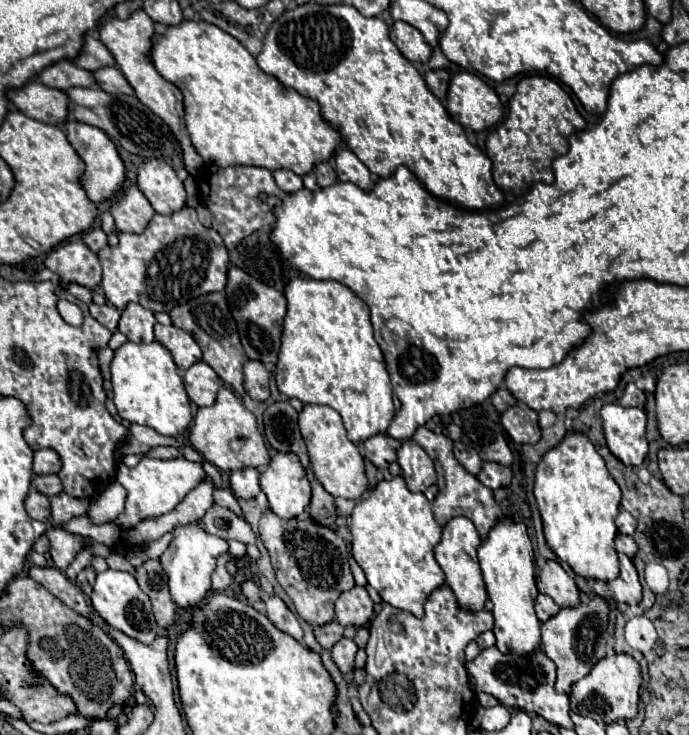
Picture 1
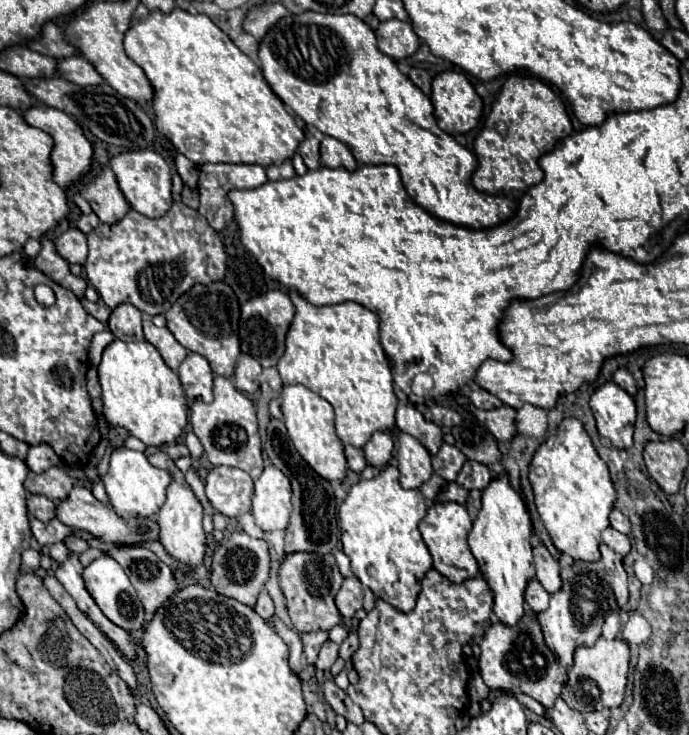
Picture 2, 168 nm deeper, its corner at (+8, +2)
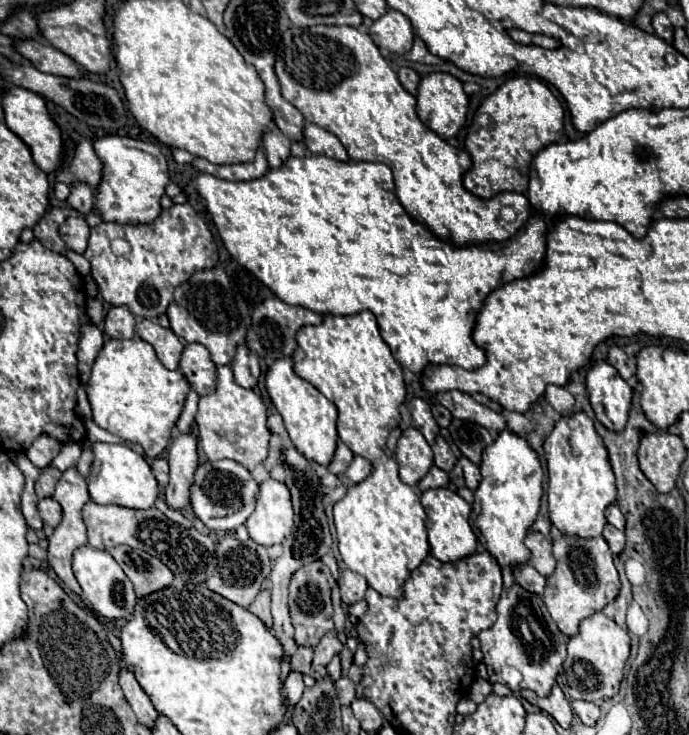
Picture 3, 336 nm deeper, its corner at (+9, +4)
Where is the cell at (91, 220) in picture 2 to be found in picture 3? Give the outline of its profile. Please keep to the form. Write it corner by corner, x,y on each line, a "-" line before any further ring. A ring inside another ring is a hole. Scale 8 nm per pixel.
75,182
71,184
71,194
67,198
69,206
83,212
83,214
89,214
93,210
93,188
89,184
83,184
83,182

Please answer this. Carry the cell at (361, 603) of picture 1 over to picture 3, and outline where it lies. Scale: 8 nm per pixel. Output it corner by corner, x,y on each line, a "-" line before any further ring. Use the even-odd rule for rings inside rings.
343,570
341,572
341,578
339,578
339,588
341,588
341,600
343,604
351,606
359,600
363,600
363,594
367,590
367,580
357,574
357,572
351,572
351,570

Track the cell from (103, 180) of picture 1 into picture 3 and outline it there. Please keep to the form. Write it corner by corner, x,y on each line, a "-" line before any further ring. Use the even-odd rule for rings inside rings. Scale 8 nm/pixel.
11,86
11,88
5,88
1,92
1,106
5,110
7,128
27,144
27,148
31,150
33,162
43,172
47,172
47,174
53,172
61,164
63,144
61,144
61,132
59,132
57,124
51,120
49,112
47,112
47,106
45,106
45,100
39,94
31,92
31,90

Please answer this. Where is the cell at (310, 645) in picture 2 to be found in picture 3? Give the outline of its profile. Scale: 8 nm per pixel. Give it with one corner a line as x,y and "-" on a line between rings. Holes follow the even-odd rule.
303,646
297,648
297,652
291,656
291,670
301,672
301,674
309,674
311,656
313,656
311,648
303,648

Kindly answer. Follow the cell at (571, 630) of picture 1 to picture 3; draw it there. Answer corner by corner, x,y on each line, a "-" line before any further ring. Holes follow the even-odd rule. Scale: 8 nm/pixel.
561,534
551,540
551,552
557,560
557,568
551,576
547,576
545,586
545,606
557,622
559,630
565,636
575,636
583,618
591,616
597,610
603,610
609,602
619,594
619,576
613,564
611,550
603,536
597,538
579,538

